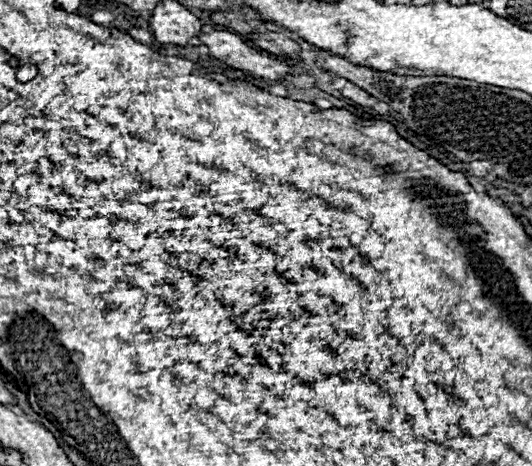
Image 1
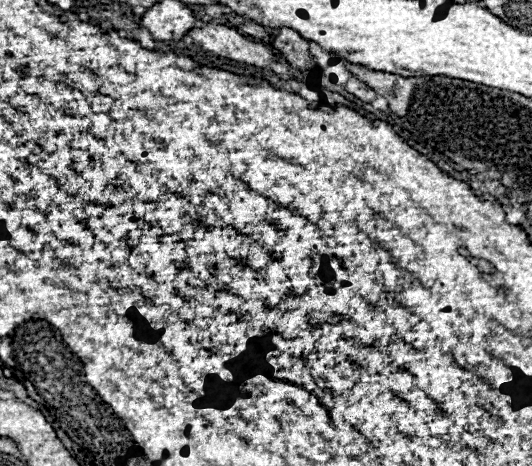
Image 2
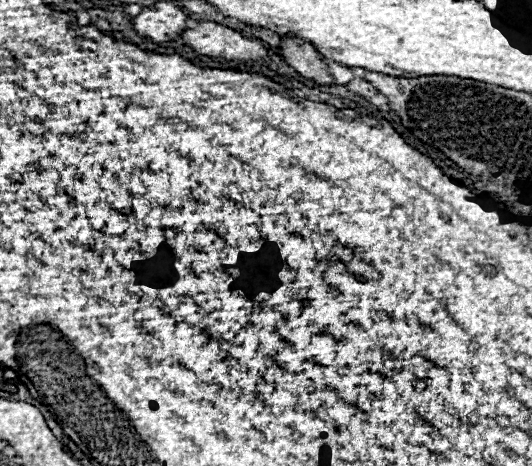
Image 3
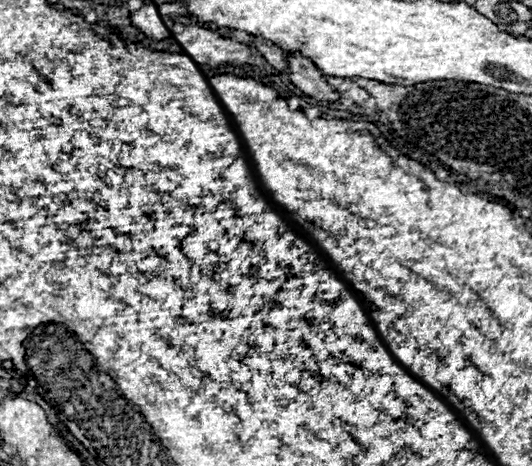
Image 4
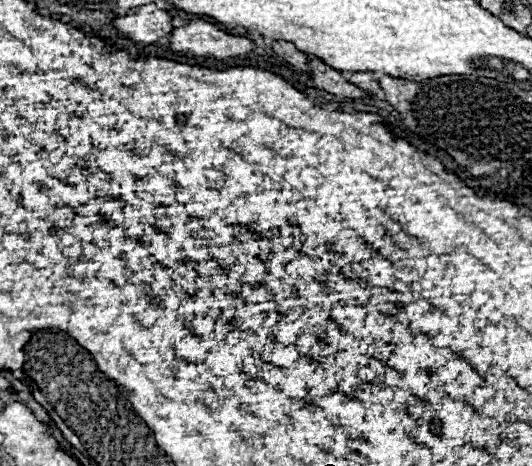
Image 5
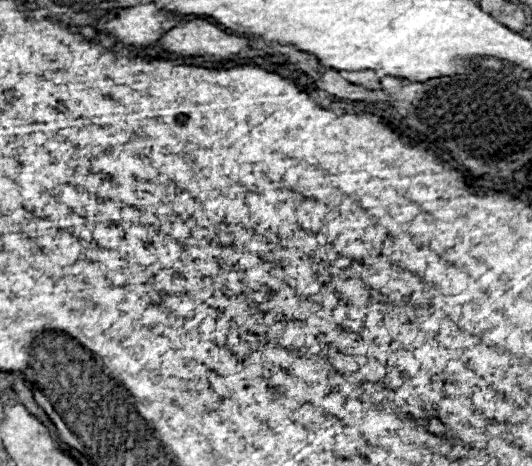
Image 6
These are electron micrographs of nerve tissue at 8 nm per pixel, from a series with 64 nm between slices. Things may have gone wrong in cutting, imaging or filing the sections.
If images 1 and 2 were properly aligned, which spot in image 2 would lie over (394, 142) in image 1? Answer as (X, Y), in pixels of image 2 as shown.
(395, 146)

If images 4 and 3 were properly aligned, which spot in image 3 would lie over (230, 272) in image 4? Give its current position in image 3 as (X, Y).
(224, 276)

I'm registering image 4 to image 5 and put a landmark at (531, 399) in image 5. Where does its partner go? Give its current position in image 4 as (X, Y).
(518, 408)

